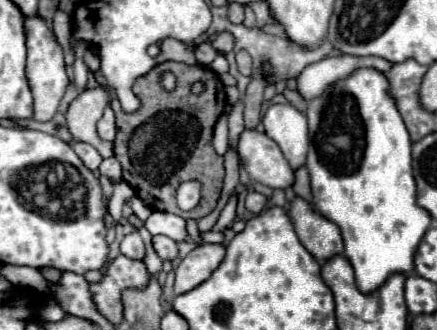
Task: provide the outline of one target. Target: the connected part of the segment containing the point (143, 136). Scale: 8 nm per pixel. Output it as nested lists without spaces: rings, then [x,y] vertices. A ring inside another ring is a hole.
[[[163,62],[157,64],[149,74],[141,76],[133,86],[135,96],[141,100],[141,108],[137,112],[123,112],[119,100],[111,100],[111,108],[117,118],[117,138],[115,138],[115,158],[121,162],[123,180],[131,184],[137,196],[151,208],[173,212],[183,218],[203,218],[207,216],[221,194],[223,186],[223,158],[215,154],[211,146],[213,128],[217,118],[223,114],[227,104],[225,88],[219,76],[201,64],[177,64]],[[165,72],[175,74],[175,90],[167,92],[161,88],[161,76]],[[197,80],[207,82],[207,90],[203,94],[191,94],[191,86]],[[133,122],[147,122],[133,128]],[[171,164],[179,164],[179,170],[171,170]],[[197,180],[201,184],[201,202],[189,210],[179,210],[175,202],[175,192],[181,182]]]

